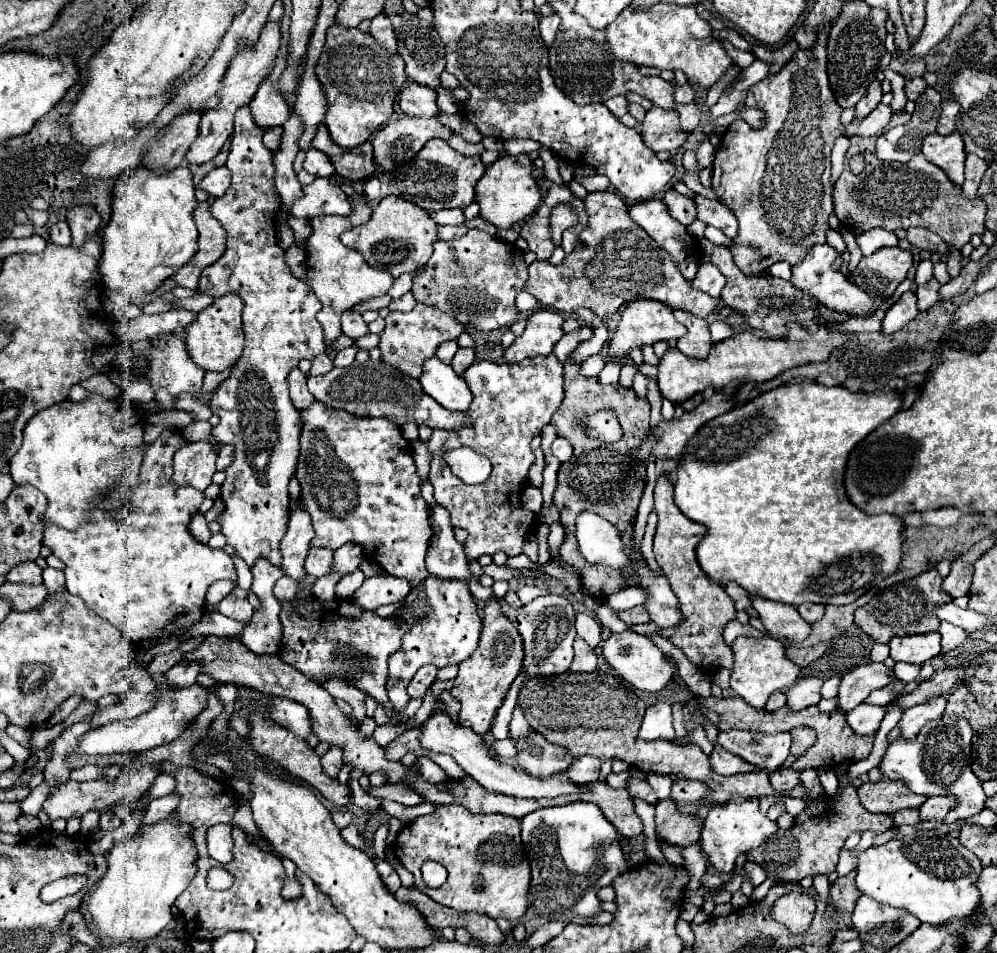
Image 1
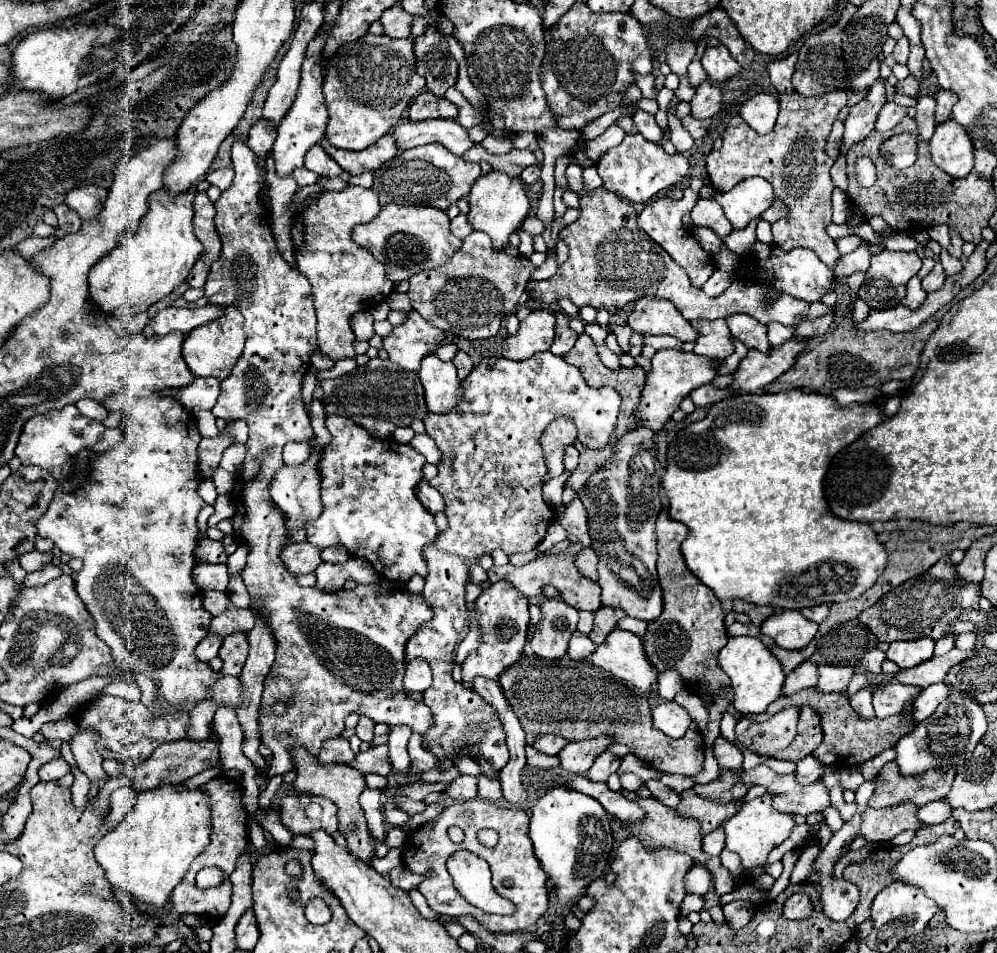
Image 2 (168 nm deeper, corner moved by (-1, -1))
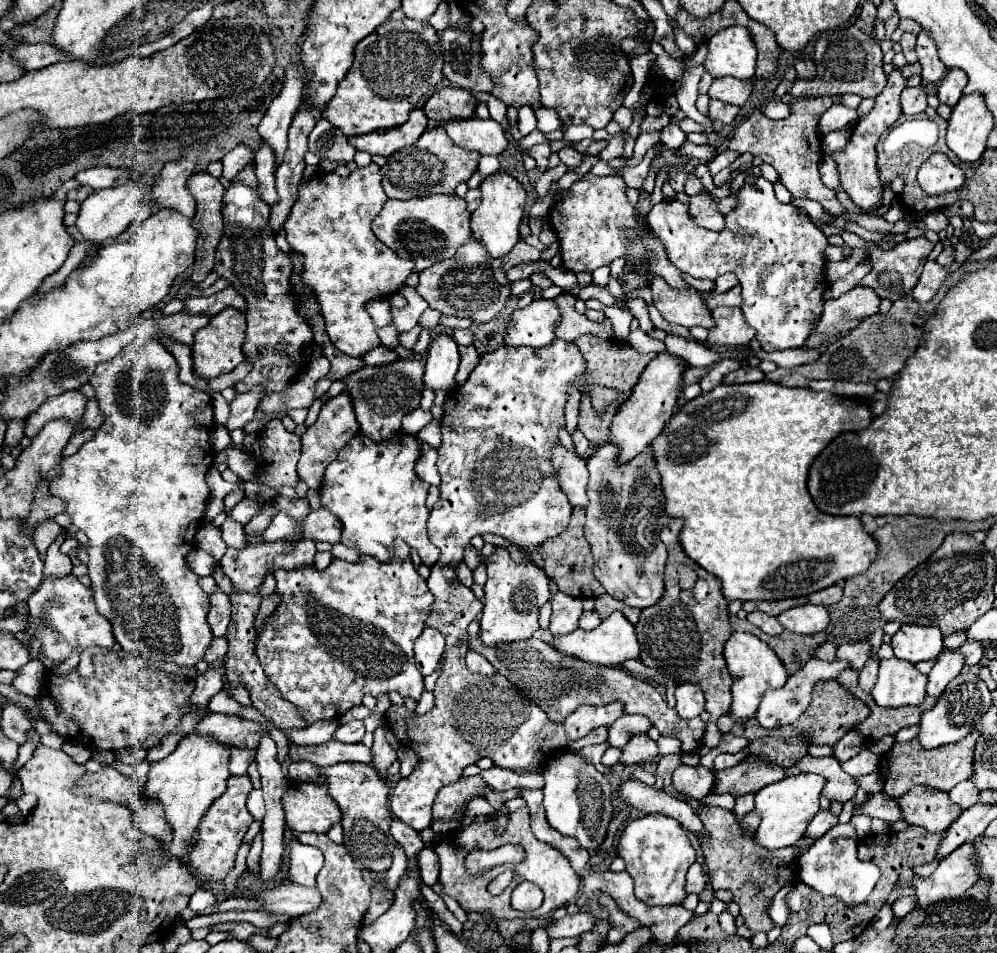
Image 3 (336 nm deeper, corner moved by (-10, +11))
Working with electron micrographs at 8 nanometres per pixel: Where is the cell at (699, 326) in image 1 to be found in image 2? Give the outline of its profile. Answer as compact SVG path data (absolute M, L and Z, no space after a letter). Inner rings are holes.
M715 319L715 321L701 321L699 323L699 339L695 343L693 353L703 357L717 357L717 359L727 359L733 353L733 337L731 331L725 323L725 319Z

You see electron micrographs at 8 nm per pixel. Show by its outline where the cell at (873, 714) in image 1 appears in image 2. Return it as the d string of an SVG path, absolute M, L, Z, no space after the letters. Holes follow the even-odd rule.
M859 689L851 697L851 707L863 717L863 719L873 719L873 705L871 705L871 689Z

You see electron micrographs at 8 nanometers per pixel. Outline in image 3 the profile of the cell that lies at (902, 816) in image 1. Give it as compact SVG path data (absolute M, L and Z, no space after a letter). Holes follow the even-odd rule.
M968 779L968 781L958 783L954 789L950 789L950 791L948 791L948 797L950 797L950 801L954 801L958 807L968 809L970 805L978 803L978 793L980 793L980 791L976 789L976 785Z

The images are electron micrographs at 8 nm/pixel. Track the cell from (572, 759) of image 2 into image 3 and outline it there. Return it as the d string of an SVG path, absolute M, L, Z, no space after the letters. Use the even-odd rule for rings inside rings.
M622 715L612 725L608 725L608 745L610 747L622 747L630 737L646 733L650 729L650 721L642 715Z

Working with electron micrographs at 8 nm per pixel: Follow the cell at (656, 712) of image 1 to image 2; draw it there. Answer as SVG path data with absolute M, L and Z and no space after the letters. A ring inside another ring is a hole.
M663 701L653 709L653 725L665 735L679 739L691 725L689 713L675 701Z

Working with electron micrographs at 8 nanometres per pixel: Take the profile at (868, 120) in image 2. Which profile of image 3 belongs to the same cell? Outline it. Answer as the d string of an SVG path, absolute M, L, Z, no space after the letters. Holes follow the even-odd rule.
M894 67L894 71L888 75L888 83L884 87L884 91L874 99L874 107L870 109L868 115L864 115L862 119L856 121L856 127L852 131L850 143L846 145L846 149L832 153L834 161L838 163L840 169L840 183L844 187L844 191L850 195L850 199L862 207L866 213L870 213L872 209L880 207L882 203L882 183L878 181L878 169L876 169L876 143L880 139L880 135L892 127L898 117L902 115L900 111L900 93L906 87L906 79L902 75L902 71L898 67Z

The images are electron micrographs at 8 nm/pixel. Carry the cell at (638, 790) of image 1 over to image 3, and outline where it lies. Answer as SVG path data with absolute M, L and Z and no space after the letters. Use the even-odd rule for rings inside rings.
M680 765L674 773L672 773L672 785L676 791L692 797L692 799L702 799L710 793L712 785L714 785L714 777L710 769L704 767L688 767L688 765Z

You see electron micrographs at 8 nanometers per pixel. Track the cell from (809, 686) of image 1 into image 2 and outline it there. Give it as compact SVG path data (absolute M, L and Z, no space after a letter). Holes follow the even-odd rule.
M819 665L819 683L817 689L823 693L845 693L849 681L853 677L853 667L833 667L833 665Z

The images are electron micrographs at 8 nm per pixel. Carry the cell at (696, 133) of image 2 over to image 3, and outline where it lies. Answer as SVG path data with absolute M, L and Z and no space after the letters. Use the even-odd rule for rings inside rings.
M710 101L710 107L708 107L710 119L716 119L716 121L728 125L736 117L736 113L738 113L738 107L732 107L732 105L722 103L722 101Z

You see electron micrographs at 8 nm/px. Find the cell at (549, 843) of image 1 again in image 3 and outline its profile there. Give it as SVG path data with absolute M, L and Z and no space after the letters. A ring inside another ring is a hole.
M564 753L554 757L544 767L544 809L550 827L560 831L566 837L574 837L580 847L588 849L590 853L598 851L598 845L604 843L608 835L608 825L614 815L612 803L612 785L606 781L602 773L594 769L592 763L584 763L582 757Z

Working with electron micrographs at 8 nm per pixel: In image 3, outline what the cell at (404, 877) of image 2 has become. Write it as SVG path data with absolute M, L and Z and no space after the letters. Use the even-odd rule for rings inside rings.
M424 847L416 855L416 865L418 865L418 873L426 885L432 887L434 883L438 883L438 859L434 857L434 851L430 847Z

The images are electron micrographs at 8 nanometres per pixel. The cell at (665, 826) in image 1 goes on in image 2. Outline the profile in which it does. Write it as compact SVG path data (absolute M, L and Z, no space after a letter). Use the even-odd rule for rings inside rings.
M693 789L683 791L681 793L681 803L677 807L677 811L683 817L693 817L701 823L703 833L711 833L713 829L717 829L721 825L721 821L727 821L729 817L733 817L733 813L737 813L737 809L741 807L739 801L733 803L715 803L709 801L705 797L697 797L693 793Z

